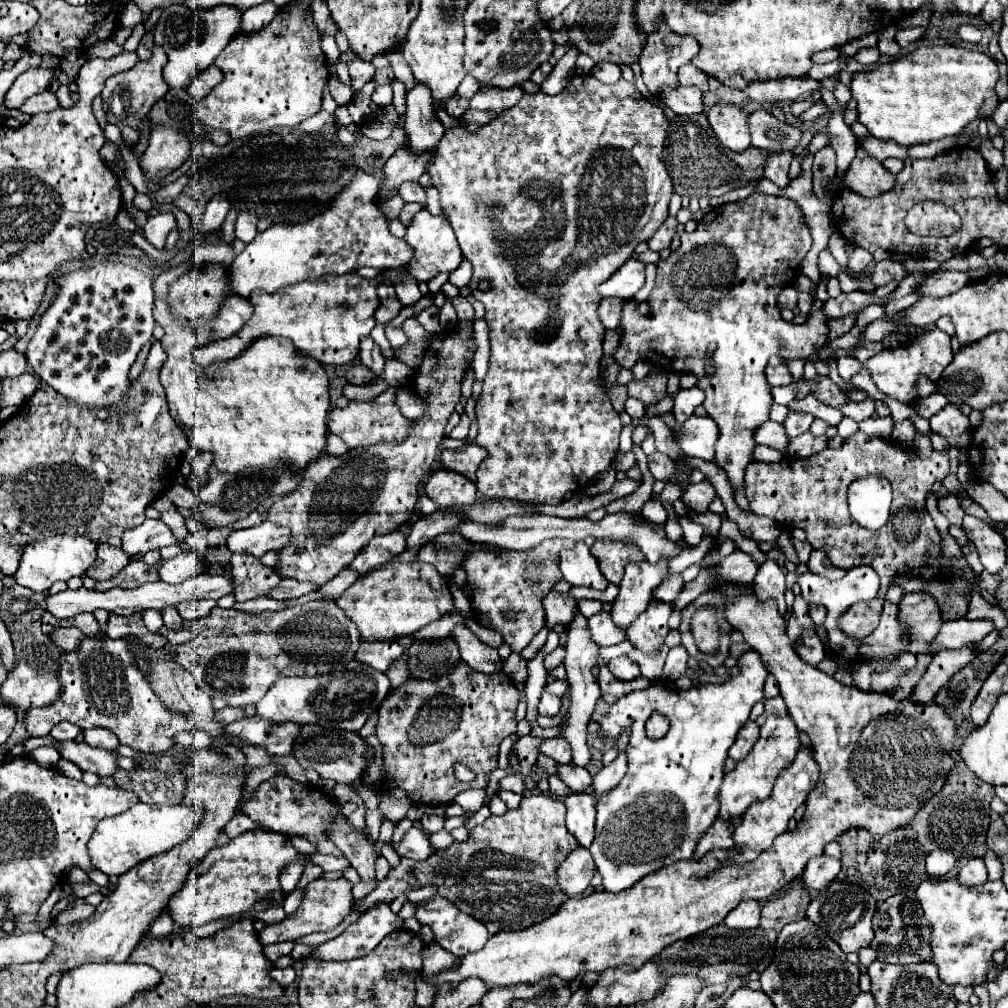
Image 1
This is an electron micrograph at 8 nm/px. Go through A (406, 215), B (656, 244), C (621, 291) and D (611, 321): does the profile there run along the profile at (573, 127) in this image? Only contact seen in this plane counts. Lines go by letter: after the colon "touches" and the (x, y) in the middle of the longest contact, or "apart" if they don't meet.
A: apart
B: touches (659, 228)
C: touches (610, 277)
D: touches (598, 315)

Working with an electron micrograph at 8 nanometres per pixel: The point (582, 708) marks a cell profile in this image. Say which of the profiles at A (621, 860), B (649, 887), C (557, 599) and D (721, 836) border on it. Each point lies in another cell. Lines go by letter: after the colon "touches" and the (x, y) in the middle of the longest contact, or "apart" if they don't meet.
A: touches (593, 708)
B: apart
C: touches (573, 619)
D: apart

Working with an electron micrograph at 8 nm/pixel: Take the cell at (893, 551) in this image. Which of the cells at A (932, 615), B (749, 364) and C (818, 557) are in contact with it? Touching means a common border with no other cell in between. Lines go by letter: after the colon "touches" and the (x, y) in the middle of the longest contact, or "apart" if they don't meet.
A: touches (936, 602)
B: touches (744, 473)
C: touches (824, 552)

